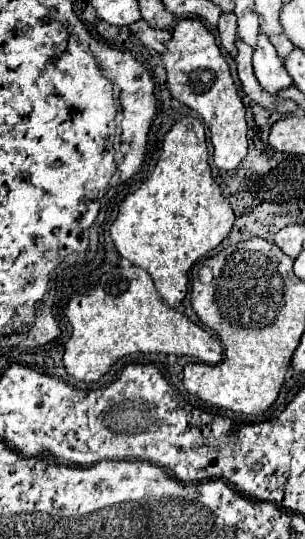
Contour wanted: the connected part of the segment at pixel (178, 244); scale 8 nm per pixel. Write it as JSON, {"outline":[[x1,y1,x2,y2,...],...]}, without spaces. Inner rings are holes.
{"outline":[[192,116,172,124,164,134,158,164,140,188,120,202,118,216,110,228,120,256,144,268,152,276,158,294,172,308,186,296,190,266,214,250,234,224,234,212,212,178,204,132,202,120]]}

